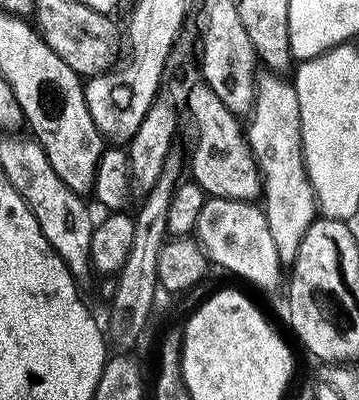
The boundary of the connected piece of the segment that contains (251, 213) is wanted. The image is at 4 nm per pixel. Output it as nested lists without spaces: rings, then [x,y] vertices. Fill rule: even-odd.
[[[226,198],[205,199],[202,214],[194,233],[203,253],[213,265],[225,268],[244,280],[249,280],[256,288],[272,292],[281,287],[280,271],[282,265],[278,250],[274,250],[274,238],[270,238],[270,226],[266,214],[259,203],[247,200],[227,200]]]

